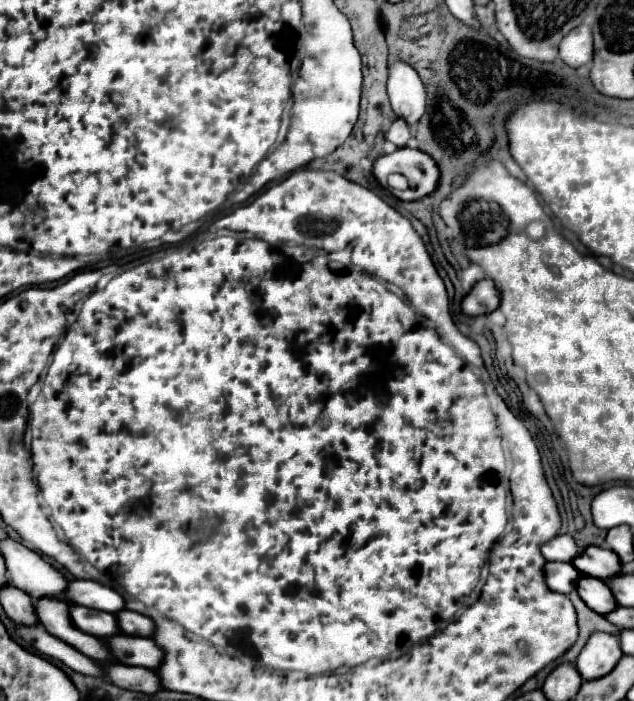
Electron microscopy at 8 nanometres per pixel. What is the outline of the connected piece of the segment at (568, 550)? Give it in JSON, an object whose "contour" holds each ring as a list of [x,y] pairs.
{"contour":[[[560,534],[560,536],[552,538],[550,544],[542,546],[542,556],[548,562],[572,562],[580,554],[582,554],[582,548],[568,534]]]}

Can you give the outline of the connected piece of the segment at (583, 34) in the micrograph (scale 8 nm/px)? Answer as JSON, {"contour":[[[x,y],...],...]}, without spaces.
{"contour":[[[586,24],[576,26],[560,42],[560,60],[570,68],[580,68],[592,60],[592,30]]]}

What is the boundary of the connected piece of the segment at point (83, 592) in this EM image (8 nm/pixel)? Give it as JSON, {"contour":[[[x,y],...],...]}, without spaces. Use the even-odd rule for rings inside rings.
{"contour":[[[74,580],[68,588],[68,598],[72,604],[80,604],[86,608],[118,614],[124,610],[124,598],[110,586],[92,580]],[[92,604],[92,606],[90,606]]]}

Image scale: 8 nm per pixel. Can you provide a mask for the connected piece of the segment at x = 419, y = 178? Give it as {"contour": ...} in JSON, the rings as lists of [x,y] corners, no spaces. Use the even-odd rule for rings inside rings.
{"contour":[[[408,146],[398,148],[392,154],[380,156],[374,162],[372,172],[384,188],[388,188],[396,198],[406,200],[406,202],[422,200],[422,198],[434,194],[438,188],[438,182],[440,182],[440,170],[438,170],[436,162],[432,160],[432,156],[428,156],[420,150],[408,148]],[[394,172],[404,174],[408,178],[408,186],[410,186],[408,190],[402,192],[402,190],[392,190],[388,186],[386,178]]]}

